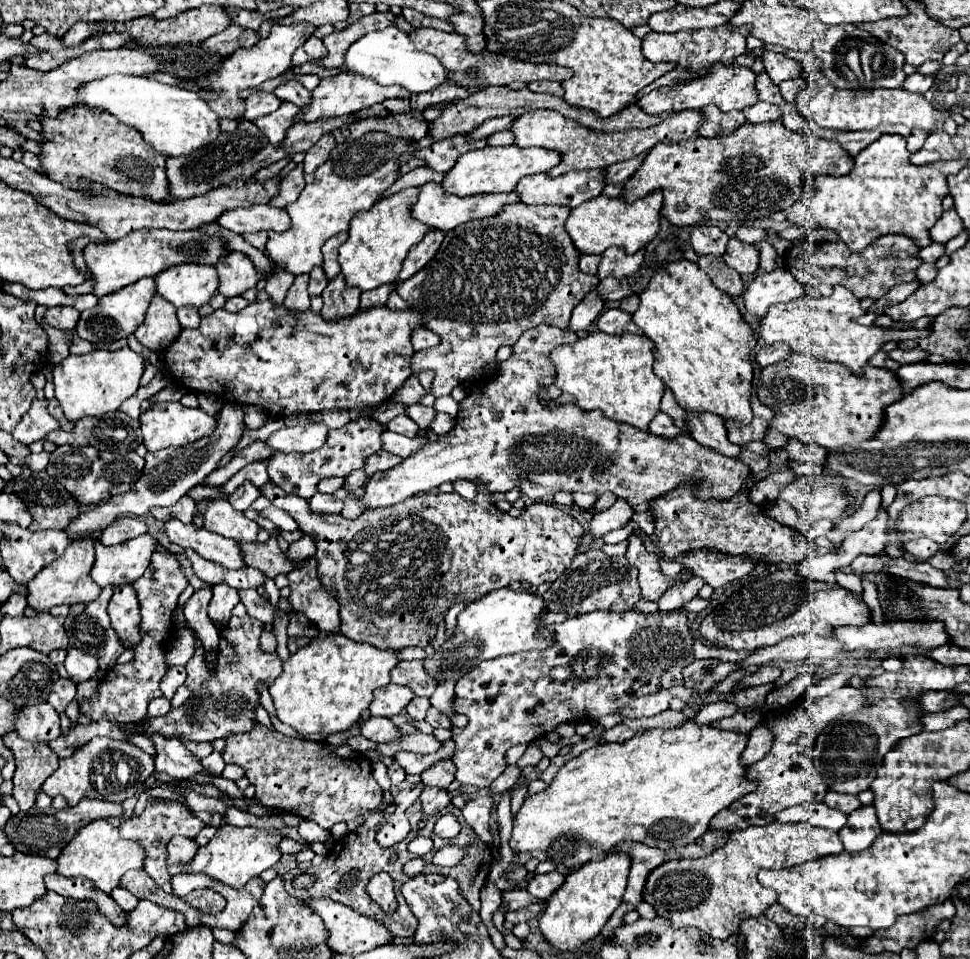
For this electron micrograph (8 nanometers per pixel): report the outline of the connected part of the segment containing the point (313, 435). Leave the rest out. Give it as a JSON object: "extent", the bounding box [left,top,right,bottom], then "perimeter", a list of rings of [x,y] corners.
{"extent":[264,425,328,453],"perimeter":[[[308,425],[308,427],[282,427],[274,431],[264,443],[272,451],[280,453],[292,453],[292,451],[314,451],[322,447],[322,443],[328,437],[328,427],[326,425]]]}

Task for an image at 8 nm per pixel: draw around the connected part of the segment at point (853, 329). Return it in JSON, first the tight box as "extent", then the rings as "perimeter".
{"extent":[756,285,928,374],"perimeter":[[[836,285],[834,293],[828,297],[802,297],[802,299],[794,299],[786,305],[774,305],[768,309],[768,313],[762,317],[756,337],[758,341],[762,341],[764,345],[772,345],[772,343],[786,343],[794,353],[810,353],[816,359],[822,361],[836,361],[842,363],[846,367],[850,367],[855,374],[863,373],[866,361],[880,351],[882,343],[886,341],[906,341],[906,339],[918,339],[918,337],[926,337],[928,329],[882,329],[876,325],[870,327],[862,327],[862,325],[854,325],[852,319],[862,315],[862,307],[860,307],[860,299],[856,299],[846,287]]]}

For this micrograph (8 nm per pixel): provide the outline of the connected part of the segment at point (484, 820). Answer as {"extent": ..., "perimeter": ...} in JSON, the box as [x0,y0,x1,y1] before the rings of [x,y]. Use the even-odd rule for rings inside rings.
{"extent":[462,795,492,845],"perimeter":[[[484,795],[484,797],[476,797],[472,801],[468,801],[462,809],[464,821],[478,833],[478,837],[490,845],[492,843],[492,835],[488,831],[488,823],[490,823],[490,811],[492,811],[492,797]]]}

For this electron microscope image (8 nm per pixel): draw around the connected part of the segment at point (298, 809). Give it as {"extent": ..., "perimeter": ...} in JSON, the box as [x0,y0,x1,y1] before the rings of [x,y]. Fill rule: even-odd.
{"extent":[222,723,384,829],"perimeter":[[[254,723],[250,733],[226,737],[222,757],[224,763],[236,763],[246,769],[246,779],[256,787],[256,799],[260,803],[312,819],[324,829],[374,811],[384,799],[382,789],[372,777],[370,759],[346,743],[332,747],[324,741],[292,739],[262,723]]]}

